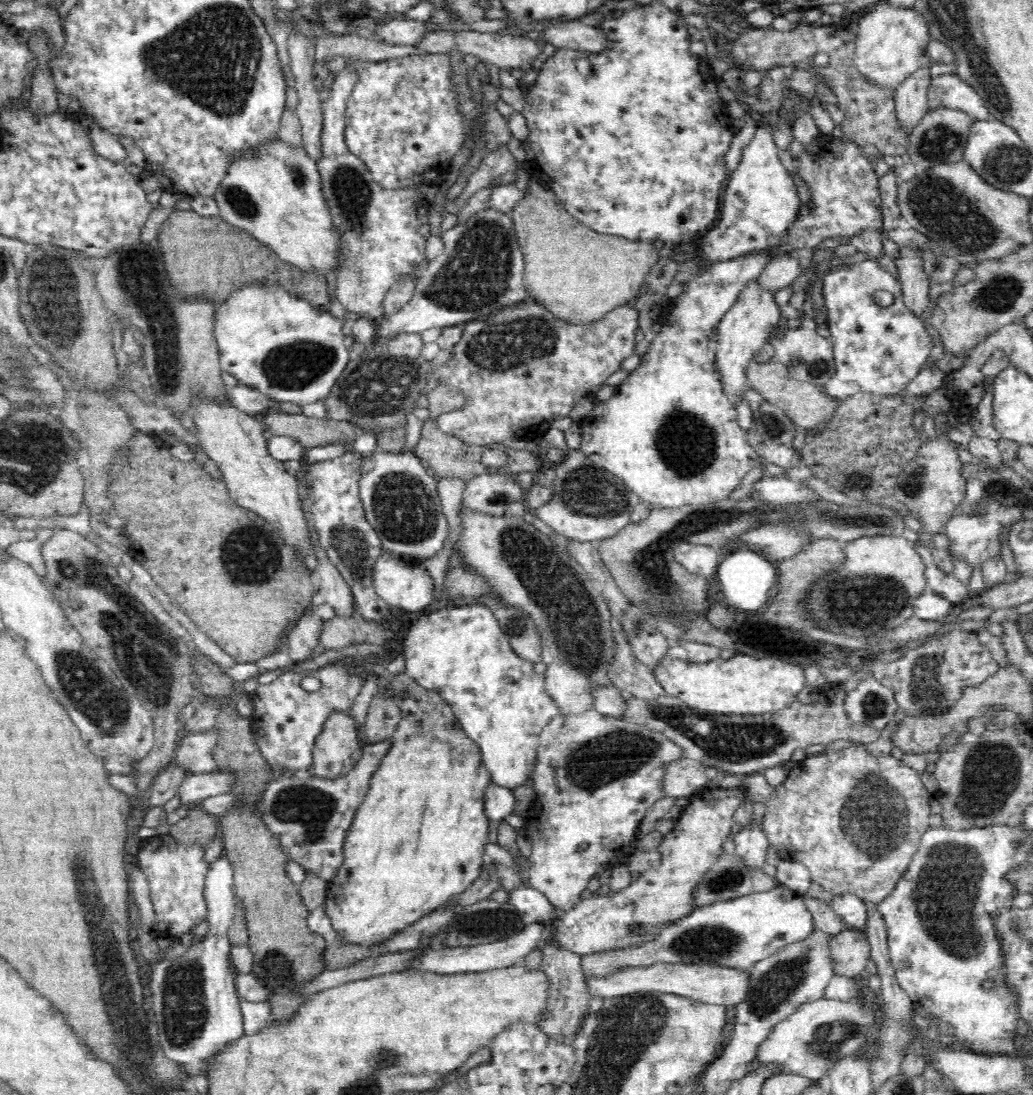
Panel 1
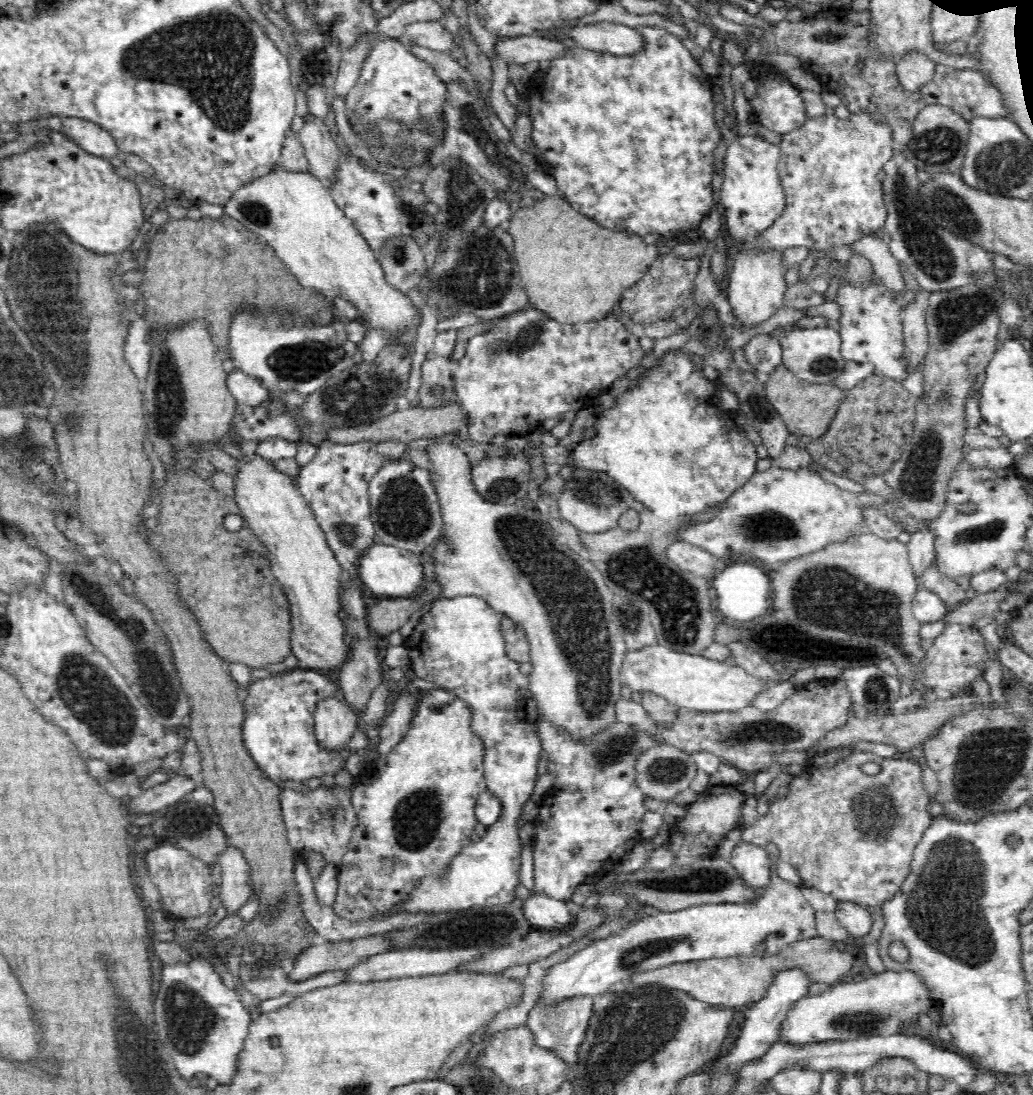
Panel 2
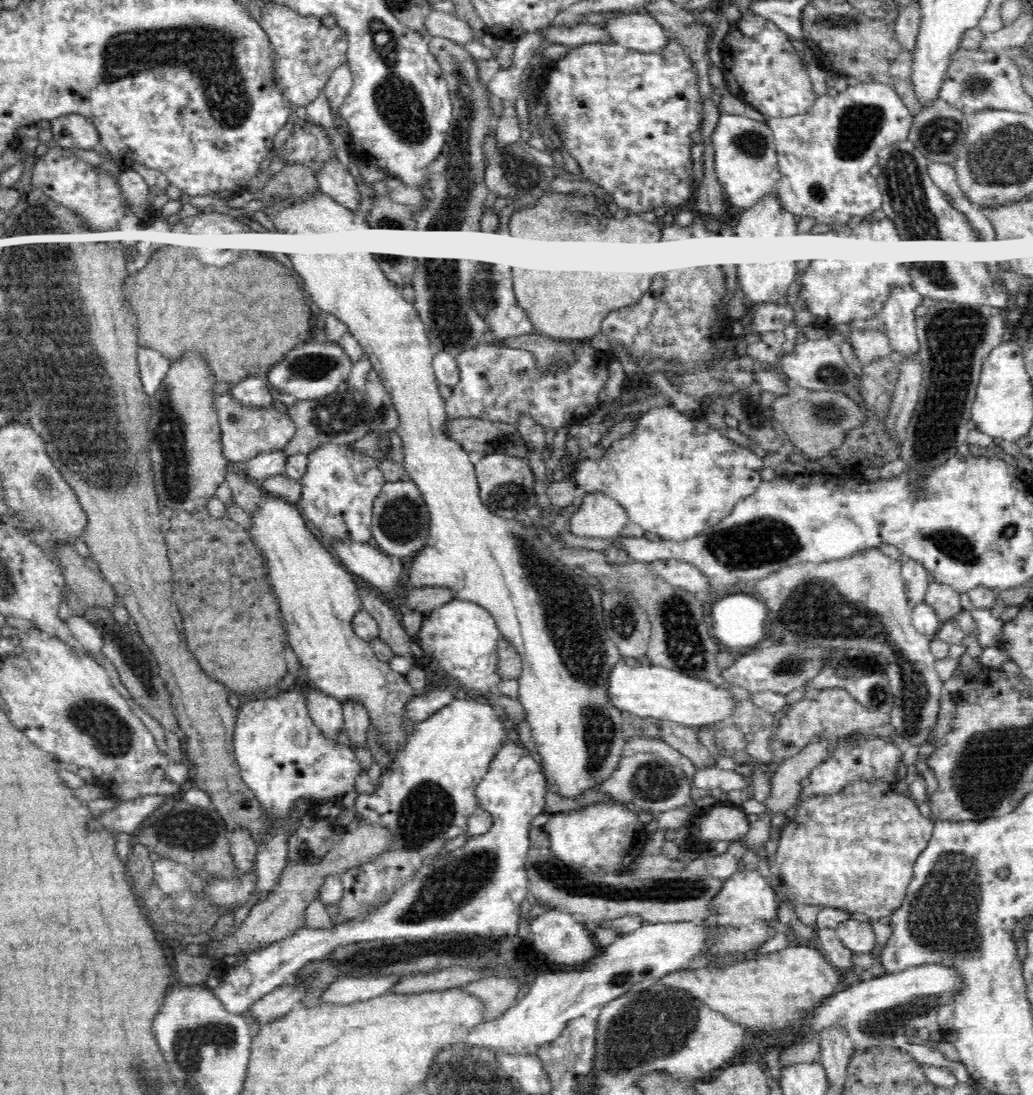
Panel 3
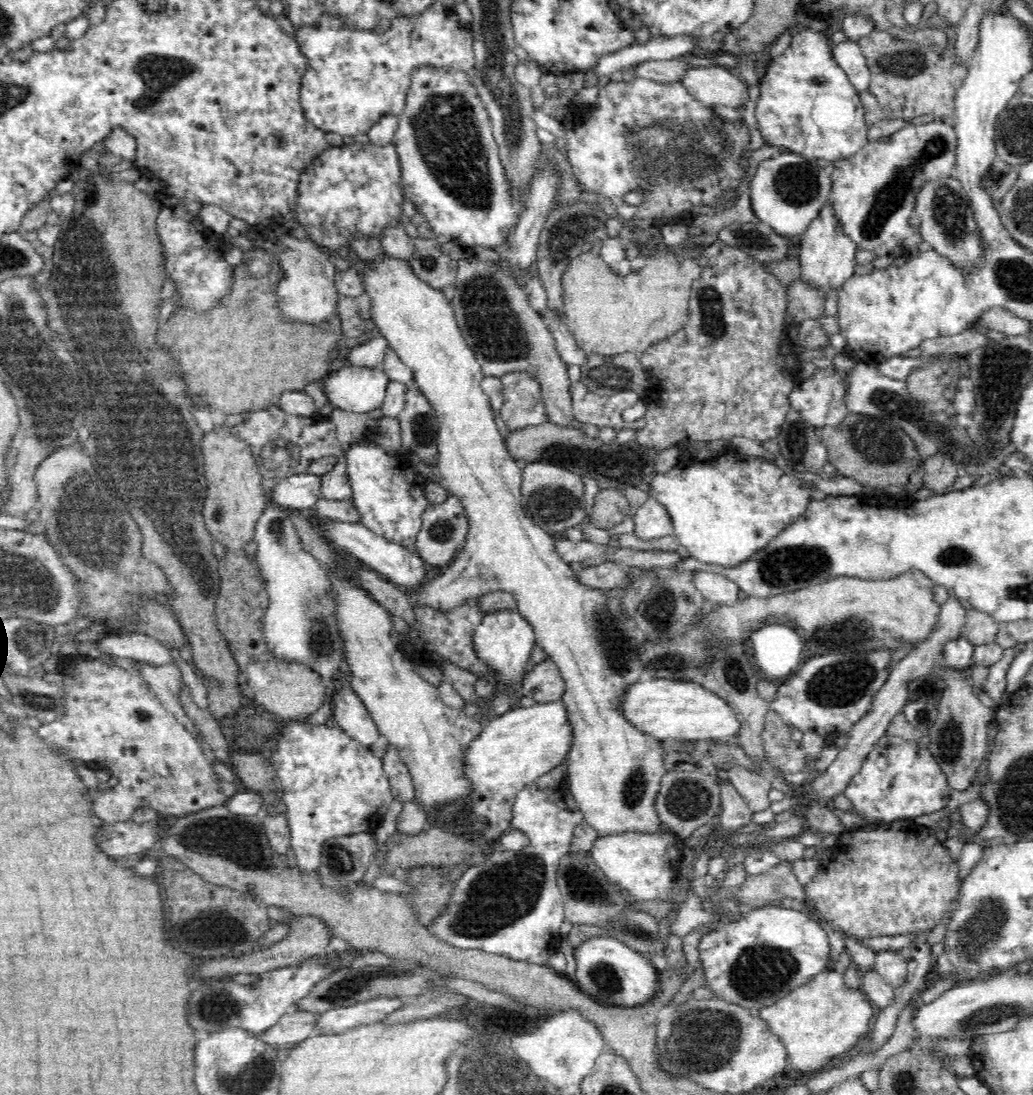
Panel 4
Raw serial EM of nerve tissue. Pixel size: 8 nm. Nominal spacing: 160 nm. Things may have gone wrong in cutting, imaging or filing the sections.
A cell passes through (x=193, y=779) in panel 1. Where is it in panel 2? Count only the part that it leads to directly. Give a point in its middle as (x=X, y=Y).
(x=153, y=801)

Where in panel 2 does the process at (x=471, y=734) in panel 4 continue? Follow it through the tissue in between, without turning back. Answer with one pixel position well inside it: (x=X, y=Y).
(x=280, y=517)

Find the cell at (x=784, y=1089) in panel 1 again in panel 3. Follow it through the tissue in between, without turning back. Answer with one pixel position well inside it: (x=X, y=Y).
(x=806, y=1083)

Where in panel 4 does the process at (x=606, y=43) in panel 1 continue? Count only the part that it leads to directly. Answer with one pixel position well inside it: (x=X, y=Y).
(x=713, y=86)

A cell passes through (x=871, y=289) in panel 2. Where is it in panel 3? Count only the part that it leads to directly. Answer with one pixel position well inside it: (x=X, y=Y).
(x=869, y=345)

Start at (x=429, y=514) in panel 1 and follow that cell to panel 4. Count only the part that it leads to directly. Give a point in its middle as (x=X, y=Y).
(x=445, y=527)

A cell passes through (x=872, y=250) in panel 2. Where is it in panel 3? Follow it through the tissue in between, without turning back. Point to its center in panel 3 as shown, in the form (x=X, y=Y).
(x=899, y=312)

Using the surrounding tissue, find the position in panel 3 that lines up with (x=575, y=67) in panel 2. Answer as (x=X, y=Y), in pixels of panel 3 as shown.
(x=575, y=57)

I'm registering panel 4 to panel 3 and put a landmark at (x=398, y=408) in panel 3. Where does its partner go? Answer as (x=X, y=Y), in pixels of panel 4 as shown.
(x=444, y=423)

